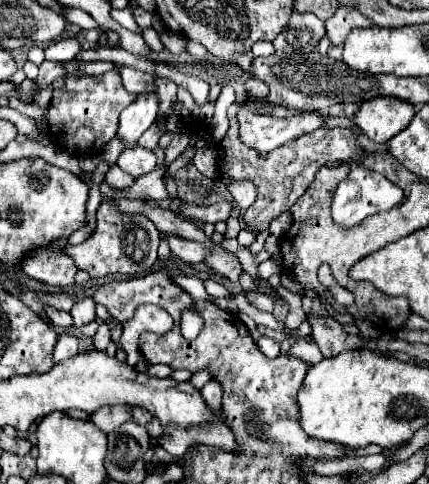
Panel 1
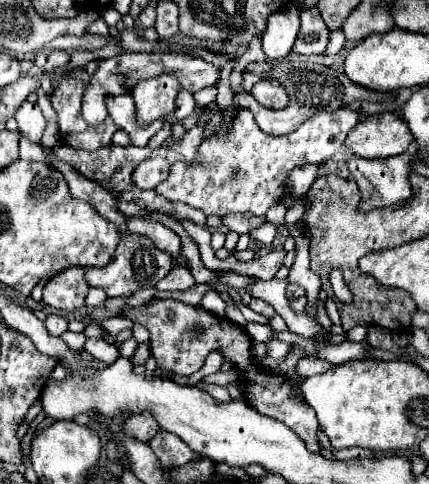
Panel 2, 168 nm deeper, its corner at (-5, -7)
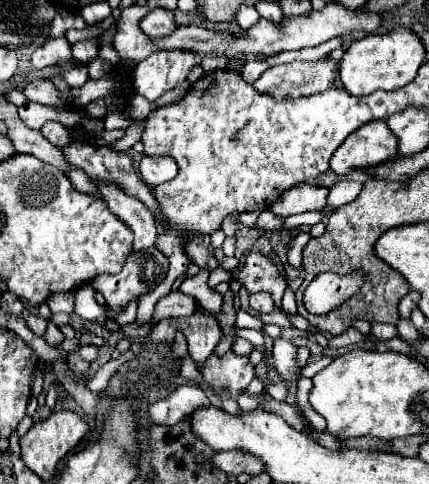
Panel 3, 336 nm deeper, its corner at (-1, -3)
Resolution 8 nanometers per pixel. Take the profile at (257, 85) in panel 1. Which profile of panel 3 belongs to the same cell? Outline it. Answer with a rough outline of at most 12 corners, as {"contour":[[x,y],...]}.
{"contour":[[328,58],[268,68],[254,88],[294,100],[332,88]]}

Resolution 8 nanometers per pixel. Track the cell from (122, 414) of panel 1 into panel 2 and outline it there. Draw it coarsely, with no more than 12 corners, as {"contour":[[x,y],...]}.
{"contour":[[152,412],[126,420],[124,432],[138,440],[150,440],[160,426]]}

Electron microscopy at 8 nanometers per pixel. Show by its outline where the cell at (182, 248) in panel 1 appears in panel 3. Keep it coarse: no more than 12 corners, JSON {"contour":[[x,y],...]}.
{"contour":[[96,182],[104,202],[132,230],[134,250],[154,246],[152,212],[114,184]]}

